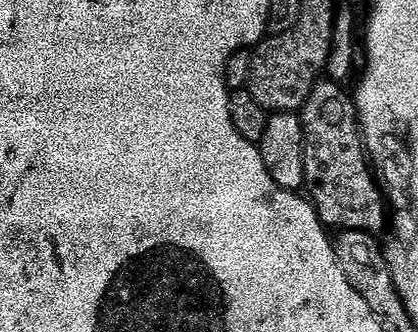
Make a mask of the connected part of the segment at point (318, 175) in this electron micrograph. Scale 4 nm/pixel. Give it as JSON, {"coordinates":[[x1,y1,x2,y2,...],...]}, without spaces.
{"coordinates":[[318,81,303,107,305,186,308,197,317,207,322,226,334,226,337,232,362,230,377,236,389,218,385,211,387,198,375,177,375,170,367,153,356,101,351,97,350,91,348,94,344,89,344,85,334,81]]}

